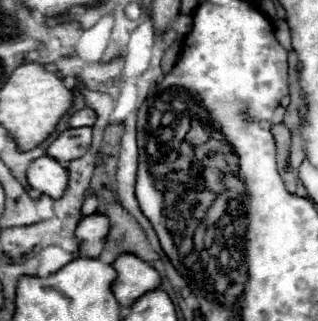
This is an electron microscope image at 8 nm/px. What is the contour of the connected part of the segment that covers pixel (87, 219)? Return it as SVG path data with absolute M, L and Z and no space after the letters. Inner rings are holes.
M96 211L92 215L84 215L76 229L76 235L82 241L80 255L82 257L100 257L104 243L106 243L108 229L110 229L110 219L106 213Z

